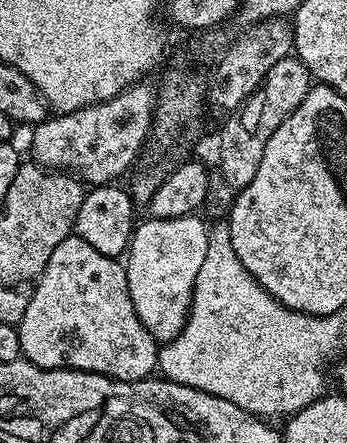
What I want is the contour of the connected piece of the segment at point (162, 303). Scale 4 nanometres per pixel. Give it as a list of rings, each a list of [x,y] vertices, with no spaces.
[[[195,214],[163,220],[146,218],[130,237],[130,246],[124,256],[128,294],[132,294],[132,306],[140,322],[144,322],[152,338],[159,342],[176,338],[190,313],[196,274],[200,274],[210,237],[207,221],[200,217]]]

